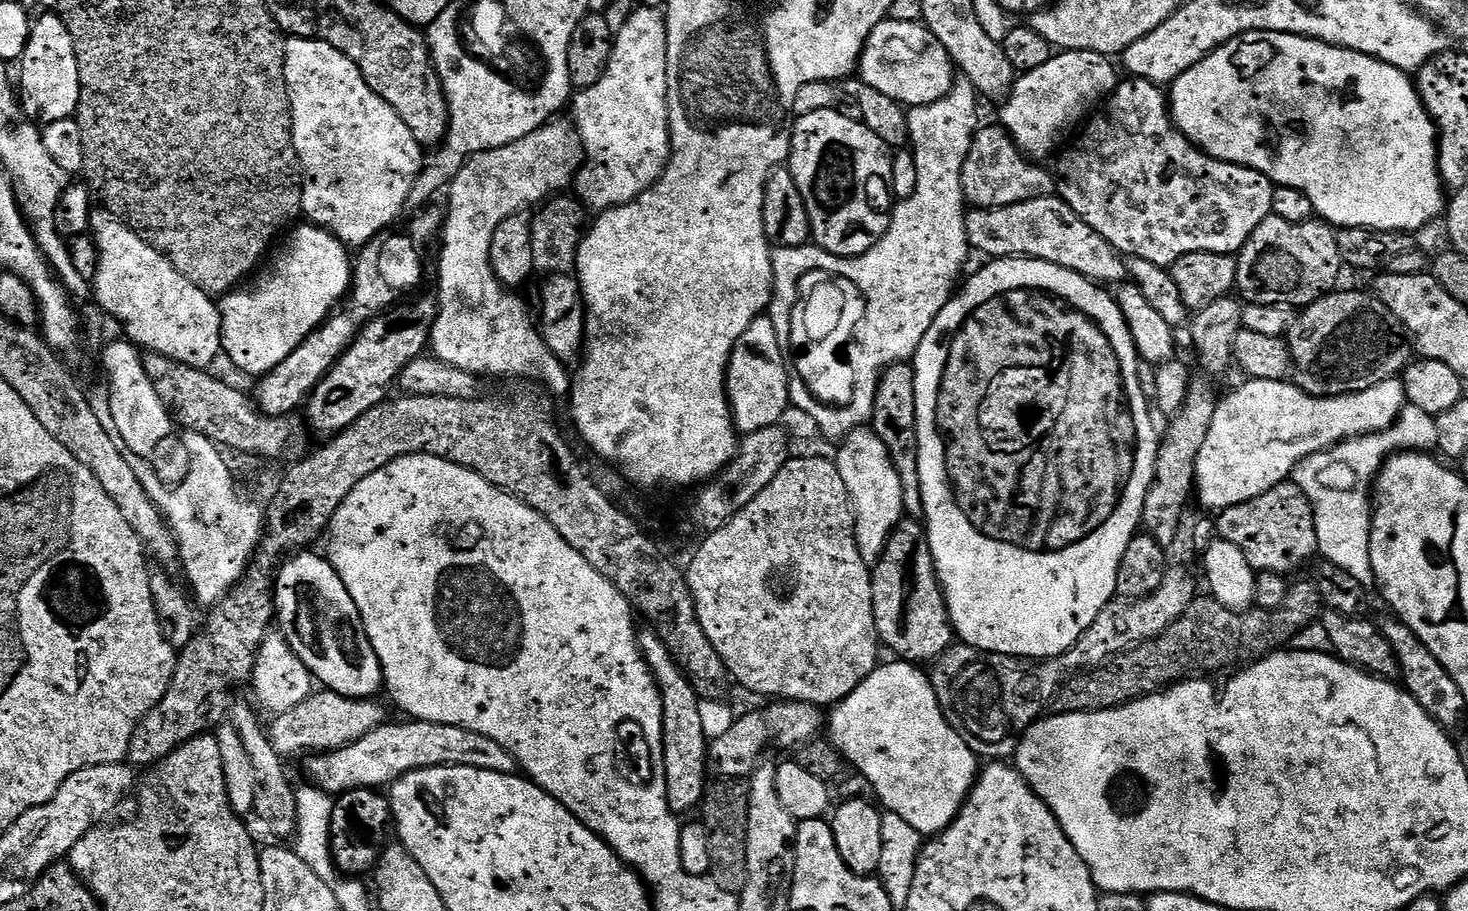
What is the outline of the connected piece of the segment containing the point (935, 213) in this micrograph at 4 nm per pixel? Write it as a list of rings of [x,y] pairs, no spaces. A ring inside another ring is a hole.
[[[960,78],[953,83],[950,94],[946,94],[946,98],[942,98],[933,104],[923,104],[908,112],[908,139],[910,141],[910,151],[914,162],[916,163],[916,185],[914,186],[914,194],[910,194],[910,198],[899,201],[893,207],[892,221],[888,227],[888,232],[880,241],[878,241],[872,249],[861,256],[832,256],[828,252],[819,250],[813,251],[811,247],[802,248],[776,248],[772,254],[772,269],[774,270],[774,282],[772,283],[772,302],[768,306],[767,315],[771,316],[774,322],[774,330],[778,330],[778,334],[782,334],[782,342],[787,342],[794,335],[794,315],[795,310],[792,307],[792,300],[796,300],[796,276],[802,275],[807,268],[833,268],[835,272],[844,272],[848,276],[852,276],[852,280],[856,280],[860,284],[864,284],[864,292],[868,292],[868,296],[872,296],[872,332],[878,335],[878,342],[881,344],[881,353],[872,352],[868,356],[860,356],[860,360],[864,360],[865,364],[860,364],[860,376],[852,376],[852,380],[860,380],[860,388],[864,388],[864,392],[860,392],[860,396],[877,396],[877,384],[880,381],[880,374],[891,364],[905,363],[911,361],[918,350],[918,346],[922,342],[922,338],[926,338],[926,330],[930,330],[930,326],[934,322],[934,318],[938,318],[938,314],[946,306],[946,302],[951,300],[957,291],[958,285],[961,283],[962,275],[960,271],[964,268],[964,263],[968,260],[968,252],[970,253],[970,245],[968,243],[968,235],[966,234],[966,201],[964,199],[964,191],[962,190],[962,166],[966,162],[966,154],[970,154],[970,146],[972,139],[976,136],[978,129],[981,127],[980,121],[980,104],[978,93],[975,86],[969,80]]]

